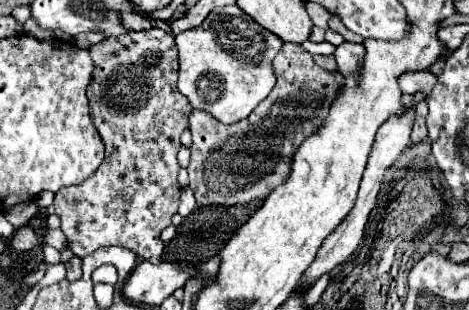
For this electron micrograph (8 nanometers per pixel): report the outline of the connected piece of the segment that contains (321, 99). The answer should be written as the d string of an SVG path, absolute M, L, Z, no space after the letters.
M284 44L282 50L278 52L278 56L274 58L272 62L274 66L274 74L276 74L276 86L272 88L272 92L266 96L264 104L258 104L256 112L252 112L252 116L248 116L248 120L240 120L238 124L222 124L220 120L216 120L214 116L210 116L208 112L204 110L194 110L190 114L190 132L192 132L192 156L190 156L190 164L188 164L188 174L190 174L190 188L194 190L196 194L196 202L198 206L236 206L236 204L250 204L252 200L264 200L276 186L284 184L288 180L288 174L290 174L290 168L292 168L292 158L294 158L294 152L296 148L302 144L304 138L308 138L310 134L316 132L316 128L320 128L328 116L328 110L332 106L332 102L336 100L338 92L342 90L342 82L344 82L344 76L340 72L328 72L324 68L320 68L314 60L312 60L312 54L308 54L306 50L302 50L298 44Z

